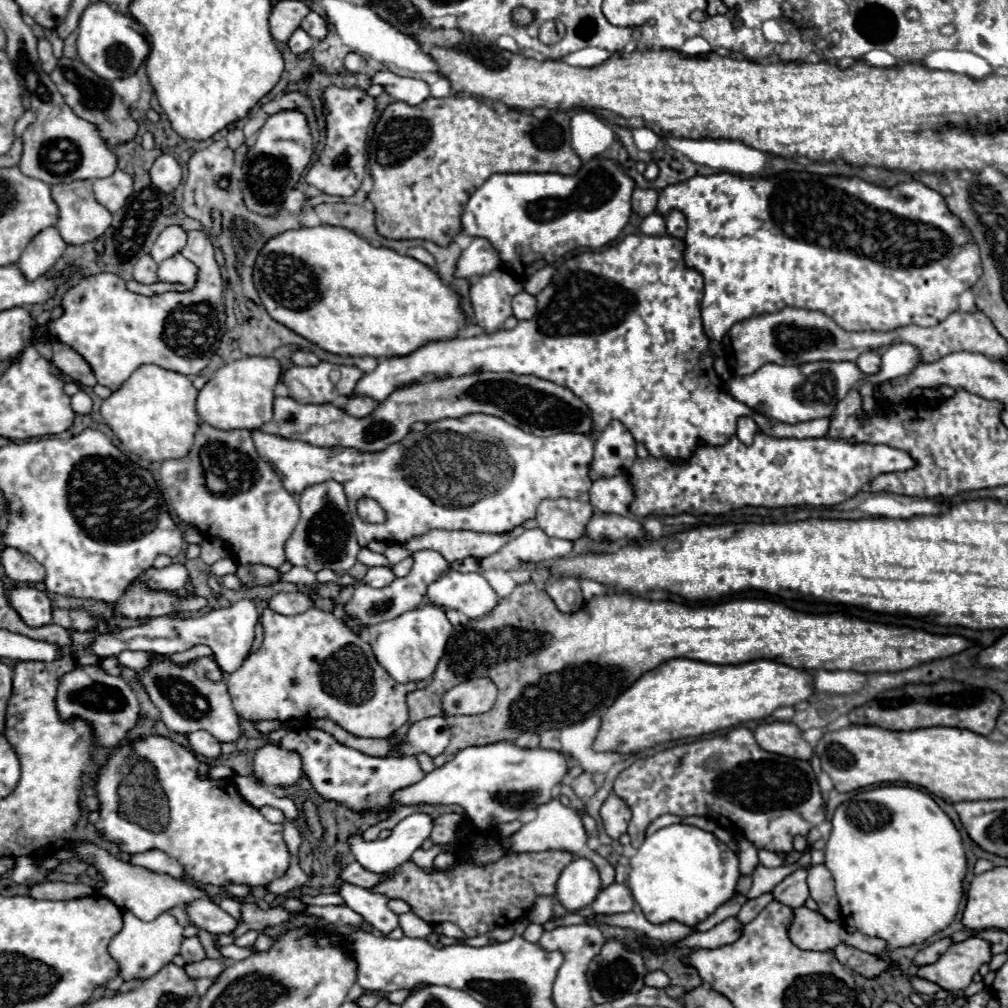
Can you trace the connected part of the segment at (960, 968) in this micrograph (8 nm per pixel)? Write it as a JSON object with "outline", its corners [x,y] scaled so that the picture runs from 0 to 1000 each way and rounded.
{"outline":[[[964,928],[958,934],[942,938],[942,941],[935,945],[929,955],[909,959],[907,967],[933,977],[935,981],[952,983],[962,977],[972,957],[980,955],[982,951],[982,938],[976,932]]]}

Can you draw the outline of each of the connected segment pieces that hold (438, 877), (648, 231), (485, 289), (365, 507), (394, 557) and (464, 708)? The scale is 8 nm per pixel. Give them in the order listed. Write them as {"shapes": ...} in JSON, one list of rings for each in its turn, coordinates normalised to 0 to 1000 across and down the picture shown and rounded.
{"shapes":[[[[504,844],[500,846],[500,852],[480,860],[472,860],[468,852],[452,852],[452,856],[442,864],[433,860],[429,864],[421,864],[411,854],[403,854],[373,880],[369,880],[369,884],[403,894],[407,904],[429,920],[446,914],[452,916],[462,930],[472,930],[484,926],[490,920],[508,918],[526,906],[534,890],[550,888],[552,874],[567,852],[569,848],[563,848],[563,844]]],[[[647,211],[647,213],[639,215],[639,219],[635,223],[635,229],[639,233],[659,233],[661,231],[661,219],[659,219],[657,213]]],[[[500,267],[478,273],[466,283],[470,322],[474,322],[480,330],[496,328],[498,320],[508,313],[508,295],[514,293],[518,287],[518,281]]],[[[357,495],[355,497],[355,513],[359,517],[367,517],[367,519],[381,519],[381,507],[377,505],[377,501],[371,495]]],[[[385,541],[385,545],[381,547],[381,551],[385,553],[385,557],[387,559],[397,559],[399,555],[403,555],[405,551],[407,551],[407,547],[401,547],[401,543],[399,541]]],[[[484,672],[466,674],[448,682],[440,693],[440,707],[444,709],[474,709],[482,707],[492,695],[494,684]]]]}

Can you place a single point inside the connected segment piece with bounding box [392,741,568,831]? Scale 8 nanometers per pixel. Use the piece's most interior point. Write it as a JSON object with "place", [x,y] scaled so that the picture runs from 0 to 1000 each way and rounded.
{"place":[490,777]}

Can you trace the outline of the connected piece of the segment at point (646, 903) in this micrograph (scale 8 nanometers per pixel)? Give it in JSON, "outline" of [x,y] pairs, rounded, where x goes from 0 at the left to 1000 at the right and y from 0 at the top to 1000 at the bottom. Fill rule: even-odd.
{"outline":[[[665,818],[641,830],[625,852],[623,880],[645,916],[675,914],[688,920],[728,888],[732,868],[730,846],[706,826],[687,818]]]}

